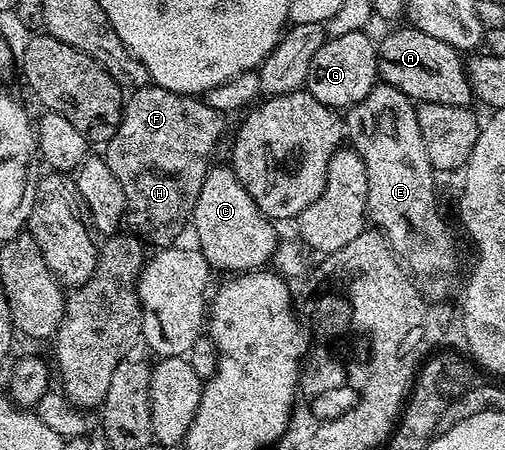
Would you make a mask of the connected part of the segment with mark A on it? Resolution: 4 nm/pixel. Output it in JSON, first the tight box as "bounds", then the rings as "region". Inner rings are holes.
{"bounds":[376,27,474,107],"region":[[[403,27],[379,41],[376,62],[379,79],[402,90],[413,102],[469,107],[474,97],[465,61],[460,61],[461,53],[446,42],[438,42],[438,38],[430,38],[430,34],[422,34],[422,30]]]}

